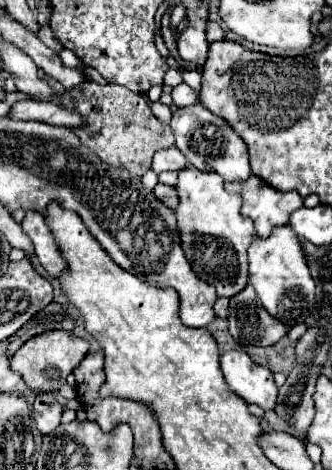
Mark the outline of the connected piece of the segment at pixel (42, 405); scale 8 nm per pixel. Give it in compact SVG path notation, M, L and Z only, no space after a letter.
M41 392L35 398L33 418L41 434L53 432L61 422L61 414L63 414L63 402L59 402L55 392Z

